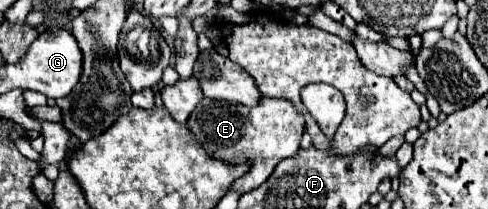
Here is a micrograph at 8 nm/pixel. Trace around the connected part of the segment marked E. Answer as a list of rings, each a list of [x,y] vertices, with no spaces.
[[[204,97],[192,111],[186,125],[210,155],[230,163],[244,163],[244,161],[252,163],[250,171],[242,179],[238,179],[232,187],[240,189],[242,193],[260,187],[272,175],[274,167],[282,159],[292,157],[300,149],[304,133],[302,113],[298,113],[288,99],[274,99],[274,97],[264,97],[254,107]]]

